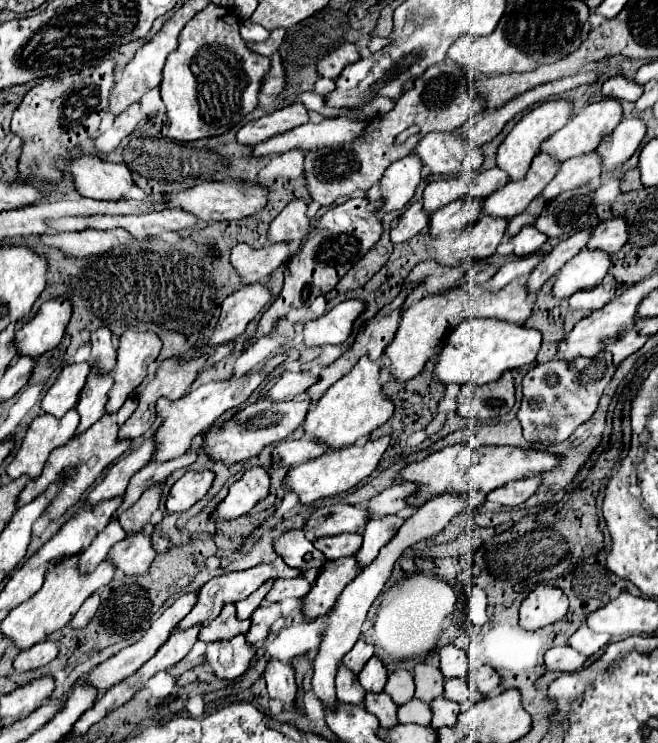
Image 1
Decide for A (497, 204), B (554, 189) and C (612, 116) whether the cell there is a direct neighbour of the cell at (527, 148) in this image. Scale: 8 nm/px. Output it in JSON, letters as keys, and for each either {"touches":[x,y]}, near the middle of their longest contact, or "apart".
{"A":{"touches":[527,169]},"B":"apart","C":{"touches":[555,132]}}

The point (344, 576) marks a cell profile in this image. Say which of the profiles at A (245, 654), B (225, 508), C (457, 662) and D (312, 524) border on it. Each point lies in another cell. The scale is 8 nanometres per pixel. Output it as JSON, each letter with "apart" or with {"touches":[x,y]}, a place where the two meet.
{"A":"apart","B":"apart","C":"apart","D":"apart"}

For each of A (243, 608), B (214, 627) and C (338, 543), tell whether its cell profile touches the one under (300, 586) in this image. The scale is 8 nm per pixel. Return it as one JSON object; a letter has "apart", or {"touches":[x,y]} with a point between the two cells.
{"A":{"touches":[268,590]},"B":"apart","C":"apart"}

